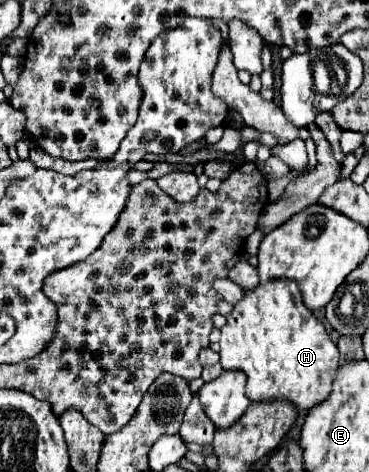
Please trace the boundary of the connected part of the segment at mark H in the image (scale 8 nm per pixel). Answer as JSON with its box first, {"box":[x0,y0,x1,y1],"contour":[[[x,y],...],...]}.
{"box":[220,279,338,413],"contour":[[[274,279],[258,285],[254,291],[246,291],[244,299],[234,305],[234,311],[226,317],[220,339],[220,365],[224,371],[246,373],[246,395],[250,401],[288,401],[298,413],[308,413],[320,401],[332,393],[334,371],[338,369],[338,349],[326,333],[324,325],[304,307],[300,289],[290,279]]]}

